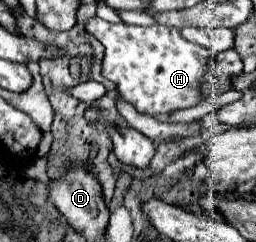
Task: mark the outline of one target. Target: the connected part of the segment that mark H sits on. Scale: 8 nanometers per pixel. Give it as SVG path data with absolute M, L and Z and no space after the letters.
M94 16L86 22L86 30L106 48L102 74L116 84L116 90L124 96L124 100L134 104L138 112L158 116L162 112L192 108L204 102L200 84L206 76L212 54L206 48L182 38L178 28L164 24L112 24Z

